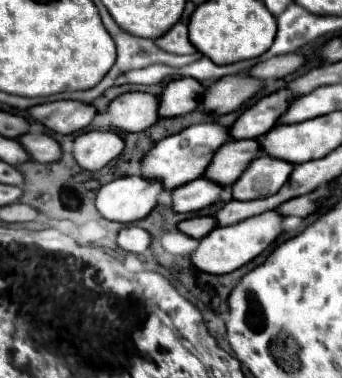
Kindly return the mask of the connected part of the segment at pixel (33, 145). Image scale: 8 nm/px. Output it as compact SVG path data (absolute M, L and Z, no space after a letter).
M27 132L27 134L21 134L17 142L25 148L29 158L35 162L57 162L61 158L61 146L47 134Z

